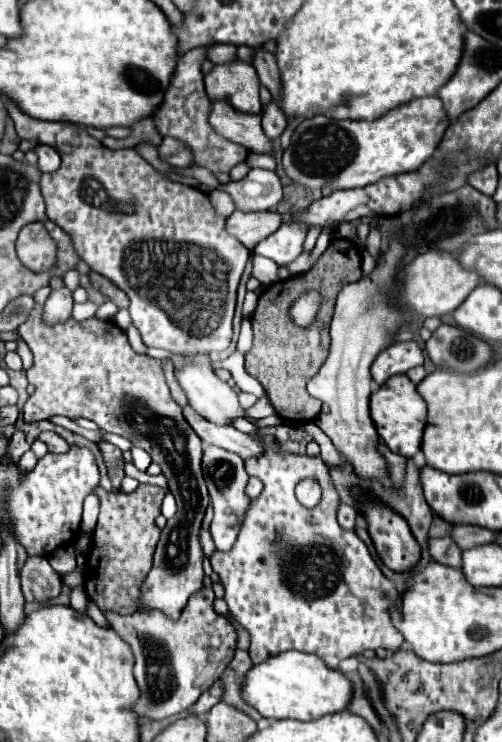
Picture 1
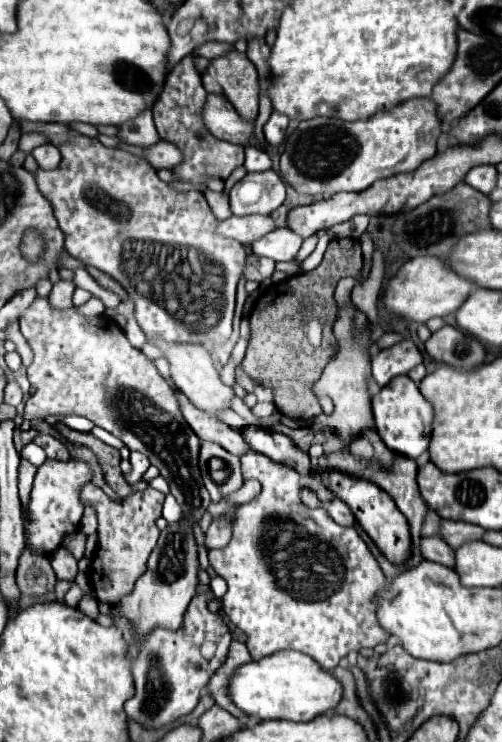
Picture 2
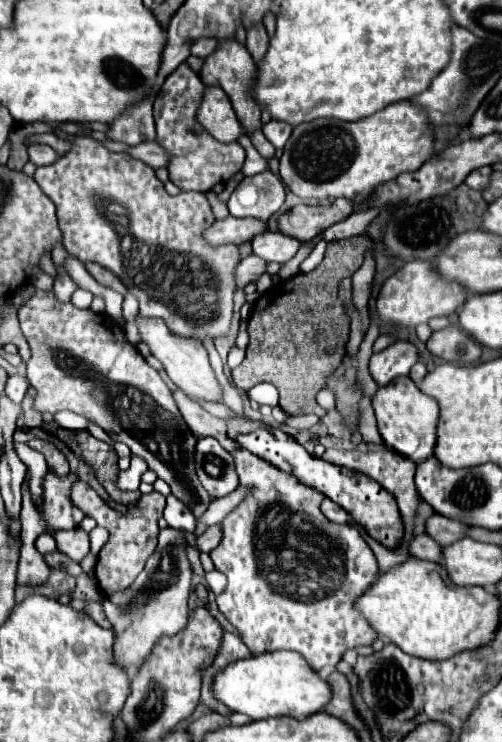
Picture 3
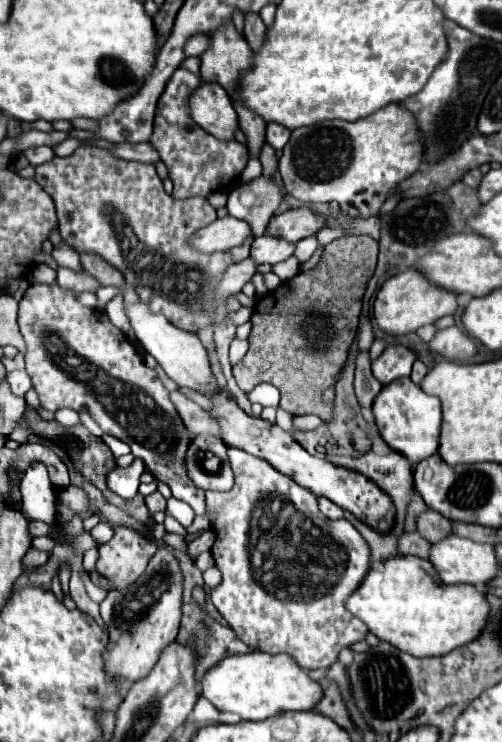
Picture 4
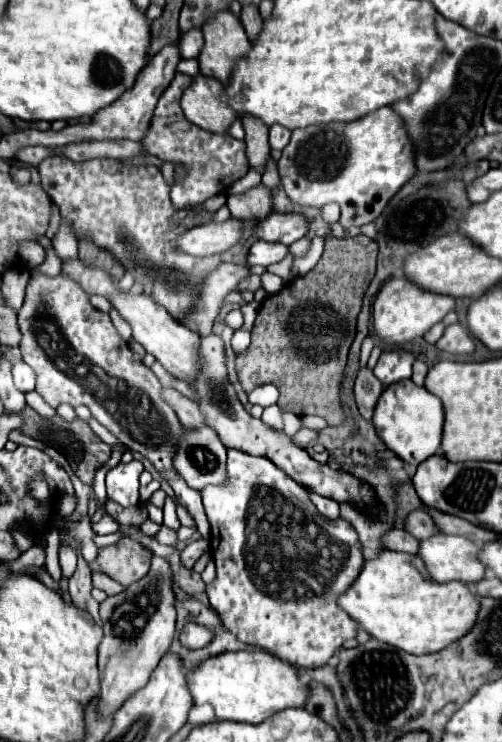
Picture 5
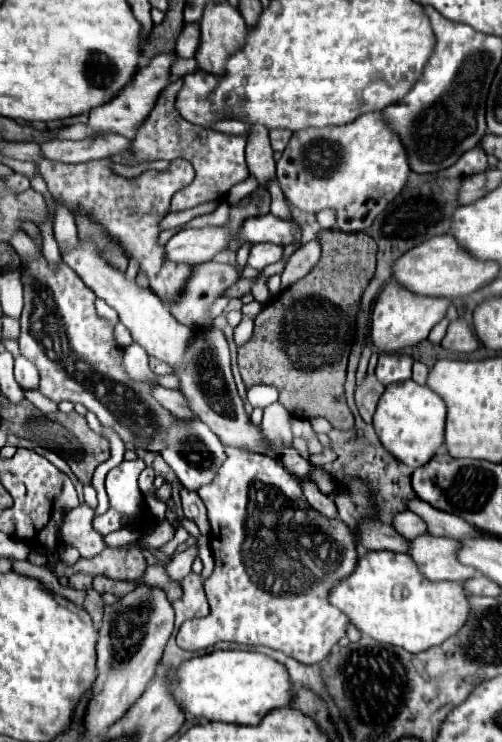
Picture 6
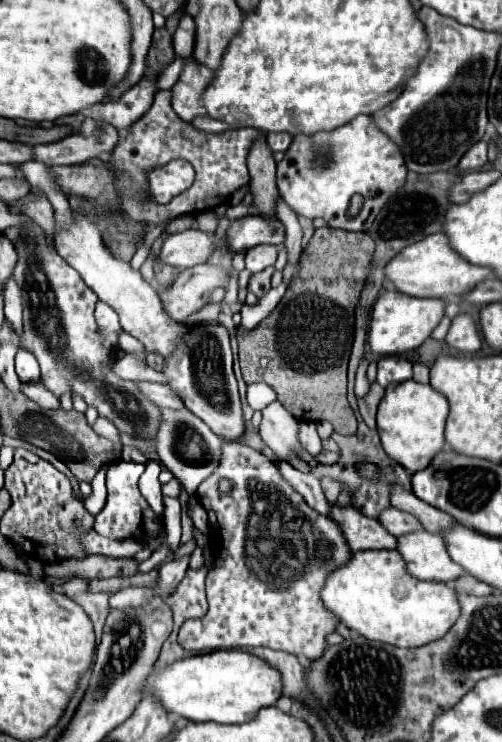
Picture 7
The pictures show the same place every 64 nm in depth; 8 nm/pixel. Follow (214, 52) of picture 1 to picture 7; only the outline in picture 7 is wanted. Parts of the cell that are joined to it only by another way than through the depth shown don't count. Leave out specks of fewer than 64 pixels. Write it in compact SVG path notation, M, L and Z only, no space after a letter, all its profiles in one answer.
M182 16L178 30L174 34L174 50L178 58L190 58L194 52L194 42L196 42L196 26L190 16Z

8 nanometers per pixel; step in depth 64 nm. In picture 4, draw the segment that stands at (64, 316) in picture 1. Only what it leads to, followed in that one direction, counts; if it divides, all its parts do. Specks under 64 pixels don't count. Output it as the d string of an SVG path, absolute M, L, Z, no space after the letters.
M58 268L56 282L62 290L74 290L74 292L84 292L84 290L96 292L100 288L100 284L96 284L96 280L92 280L86 272L72 272L68 268Z

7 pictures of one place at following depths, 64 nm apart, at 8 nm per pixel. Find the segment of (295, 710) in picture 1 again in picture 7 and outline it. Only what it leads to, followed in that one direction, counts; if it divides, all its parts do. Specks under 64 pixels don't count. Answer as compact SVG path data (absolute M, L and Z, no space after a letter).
M214 650L214 652L208 652L208 654L198 654L198 656L182 658L182 660L178 660L176 664L166 666L160 674L154 672L154 674L150 676L150 692L152 692L154 696L158 696L160 702L164 704L164 708L166 708L170 714L174 714L174 716L184 716L184 718L188 718L188 720L192 720L192 722L242 724L242 722L250 722L250 720L254 720L256 714L258 714L262 708L266 708L266 706L274 706L274 704L280 700L280 696L282 696L282 676L280 676L280 672L276 672L274 666L270 666L266 660L260 660L260 658L254 656L254 654L248 654L248 652L242 652L242 650Z

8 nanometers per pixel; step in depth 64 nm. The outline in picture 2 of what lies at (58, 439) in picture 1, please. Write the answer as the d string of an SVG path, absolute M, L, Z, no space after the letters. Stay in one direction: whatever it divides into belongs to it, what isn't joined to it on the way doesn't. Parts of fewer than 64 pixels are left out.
M40 434L40 436L36 436L34 442L40 444L46 450L46 454L50 458L54 458L54 460L68 460L68 456L70 456L68 448L60 440L56 440L54 436L50 436L50 434Z

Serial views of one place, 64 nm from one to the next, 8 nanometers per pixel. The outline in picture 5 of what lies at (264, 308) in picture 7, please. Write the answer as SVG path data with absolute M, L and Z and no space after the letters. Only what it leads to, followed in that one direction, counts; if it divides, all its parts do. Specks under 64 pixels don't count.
M236 330L234 332L234 338L232 338L232 350L234 354L242 354L250 344L250 332L244 332L244 330Z

